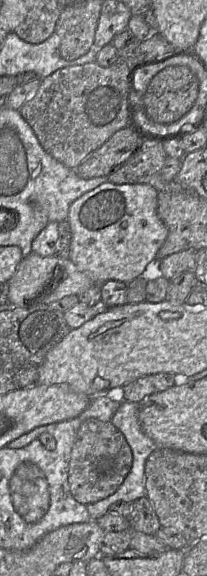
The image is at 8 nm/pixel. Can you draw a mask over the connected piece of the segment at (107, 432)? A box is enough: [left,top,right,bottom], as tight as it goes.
[68,418,132,505]

